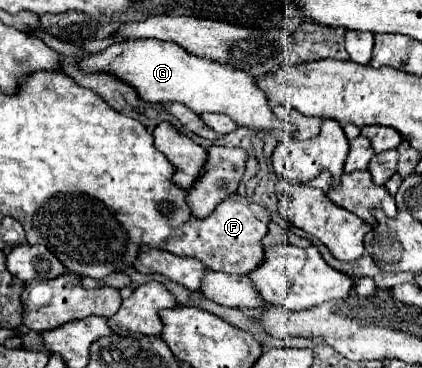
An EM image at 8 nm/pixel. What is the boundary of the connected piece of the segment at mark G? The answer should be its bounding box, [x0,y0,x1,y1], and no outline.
[81,40,291,134]

